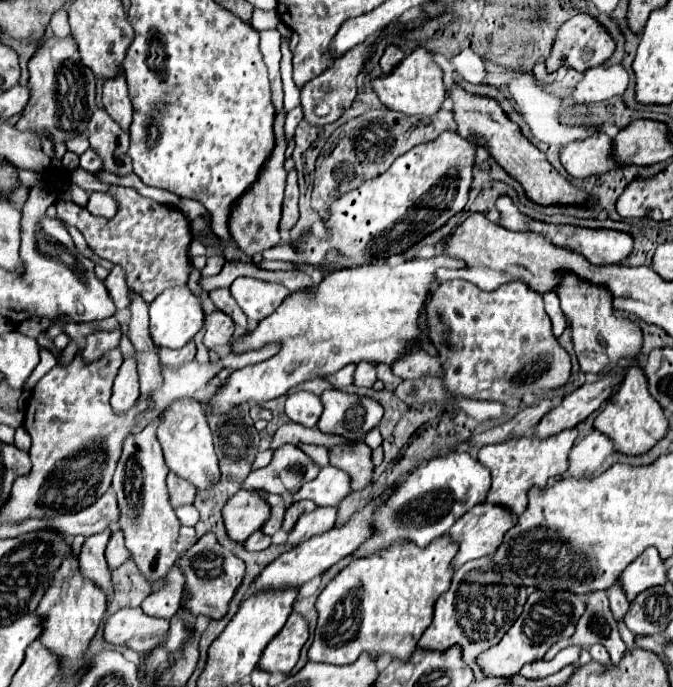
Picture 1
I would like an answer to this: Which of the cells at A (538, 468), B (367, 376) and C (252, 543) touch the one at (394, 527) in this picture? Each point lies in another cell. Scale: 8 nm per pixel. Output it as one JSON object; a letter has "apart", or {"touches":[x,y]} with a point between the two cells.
{"A":{"touches":[488,471]},"B":"apart","C":"apart"}

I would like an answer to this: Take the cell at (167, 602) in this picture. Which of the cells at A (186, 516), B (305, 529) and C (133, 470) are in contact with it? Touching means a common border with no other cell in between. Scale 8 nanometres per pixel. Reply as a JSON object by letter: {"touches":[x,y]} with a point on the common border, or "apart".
{"A":"apart","B":"apart","C":{"touches":[170,568]}}

